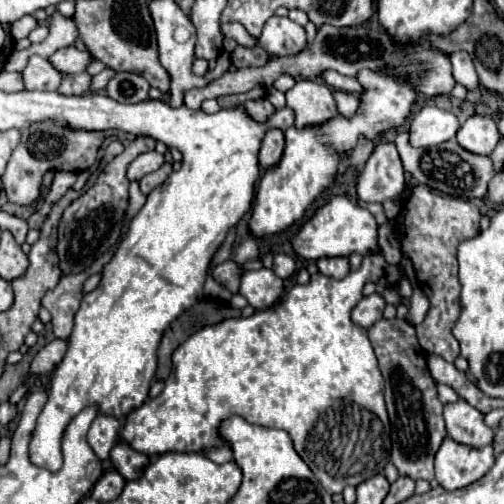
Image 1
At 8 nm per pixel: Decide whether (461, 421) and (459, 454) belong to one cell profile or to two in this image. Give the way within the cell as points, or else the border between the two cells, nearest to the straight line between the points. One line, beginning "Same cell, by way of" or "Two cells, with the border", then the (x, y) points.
Two cells, with the border (447, 436), (450, 436), (456, 443), (461, 443), (462, 445), (467, 445), (468, 447), (480, 448), (491, 444)

